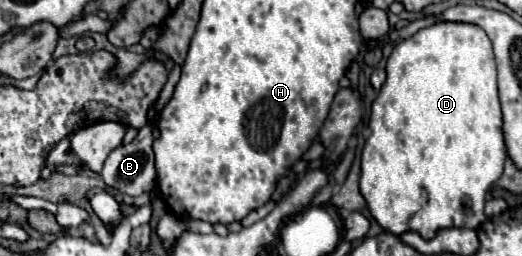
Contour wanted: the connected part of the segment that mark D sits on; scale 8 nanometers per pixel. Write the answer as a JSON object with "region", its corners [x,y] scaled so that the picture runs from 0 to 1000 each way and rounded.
{"region":[[[839,86],[824,109],[808,109],[789,148],[770,156],[755,180],[743,242],[739,242],[743,313],[732,336],[724,383],[713,406],[709,438],[709,508],[713,531],[705,539],[693,586],[693,688],[690,688],[690,750],[705,797],[713,852],[747,914],[770,922],[774,906],[797,906],[808,930],[824,938],[847,891],[904,891],[912,898],[927,859],[927,789],[935,734],[958,695],[966,625],[969,625],[969,570],[962,539],[962,438],[954,398],[954,344],[950,344],[950,250],[943,211],[943,172],[931,125],[908,94],[874,94],[874,86]]]}

